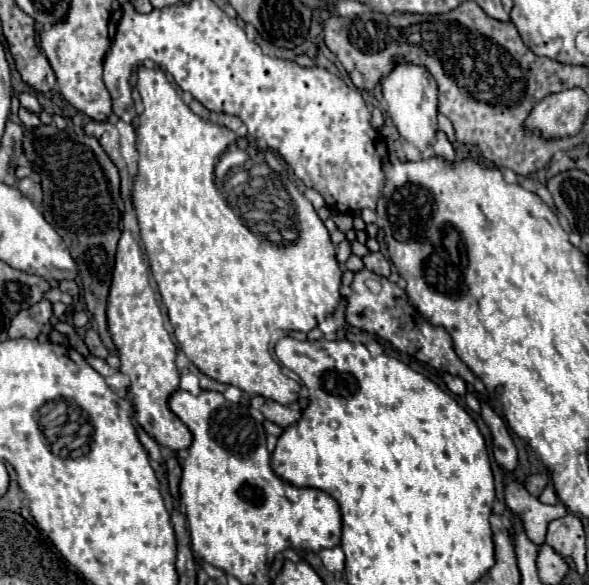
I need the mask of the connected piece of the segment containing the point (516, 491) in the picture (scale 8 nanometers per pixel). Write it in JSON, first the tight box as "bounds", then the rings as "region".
{"bounds":[506,482,566,544],"region":[[[510,482],[506,486],[506,504],[508,510],[520,518],[528,540],[532,540],[534,544],[544,544],[548,522],[566,514],[566,508],[562,504],[542,504],[538,498],[530,496],[518,482]]]}

